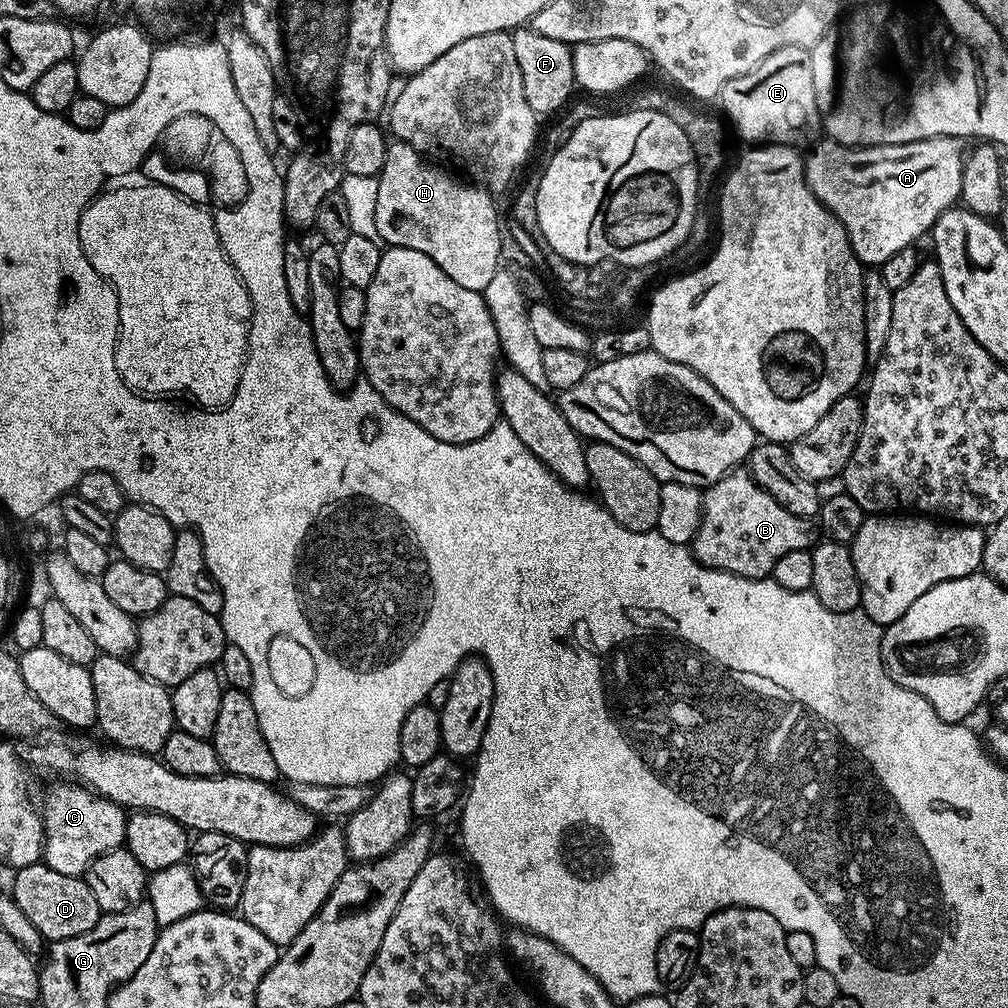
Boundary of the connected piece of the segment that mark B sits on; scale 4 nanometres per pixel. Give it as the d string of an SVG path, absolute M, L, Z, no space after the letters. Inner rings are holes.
M733 470L703 489L702 518L690 545L697 562L719 572L742 578L763 580L771 577L774 562L790 550L811 549L812 528L803 516L790 514L756 482L746 470Z

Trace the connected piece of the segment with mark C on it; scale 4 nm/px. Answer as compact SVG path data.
M60 782L44 796L42 819L44 822L43 863L58 874L83 877L88 867L102 854L121 847L126 834L128 816L125 809L99 796L91 788L75 782Z

